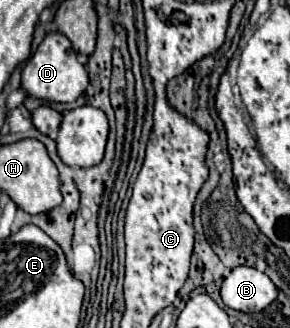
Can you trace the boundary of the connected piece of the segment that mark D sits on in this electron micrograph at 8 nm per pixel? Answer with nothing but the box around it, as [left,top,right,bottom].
[21,33,89,103]

